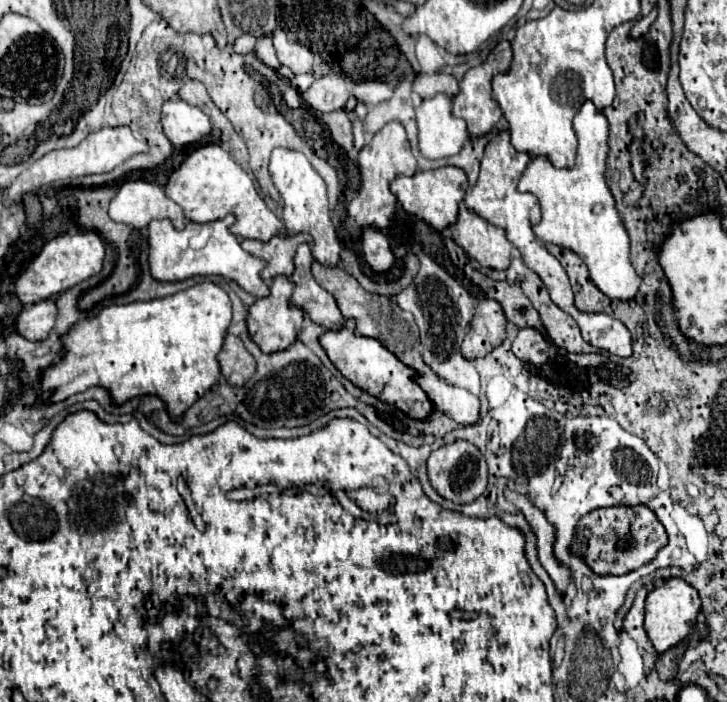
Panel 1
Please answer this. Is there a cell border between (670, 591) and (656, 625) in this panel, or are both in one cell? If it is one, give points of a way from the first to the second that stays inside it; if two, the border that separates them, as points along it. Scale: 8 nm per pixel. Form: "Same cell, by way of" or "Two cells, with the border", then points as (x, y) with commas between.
Same cell, by way of (660, 608)

